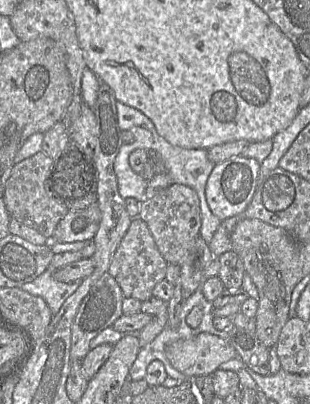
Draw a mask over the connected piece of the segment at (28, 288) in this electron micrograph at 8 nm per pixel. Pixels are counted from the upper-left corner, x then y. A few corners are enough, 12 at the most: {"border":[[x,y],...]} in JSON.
{"border":[[48,268],[21,286],[43,298],[52,317],[81,283],[59,282]]}

